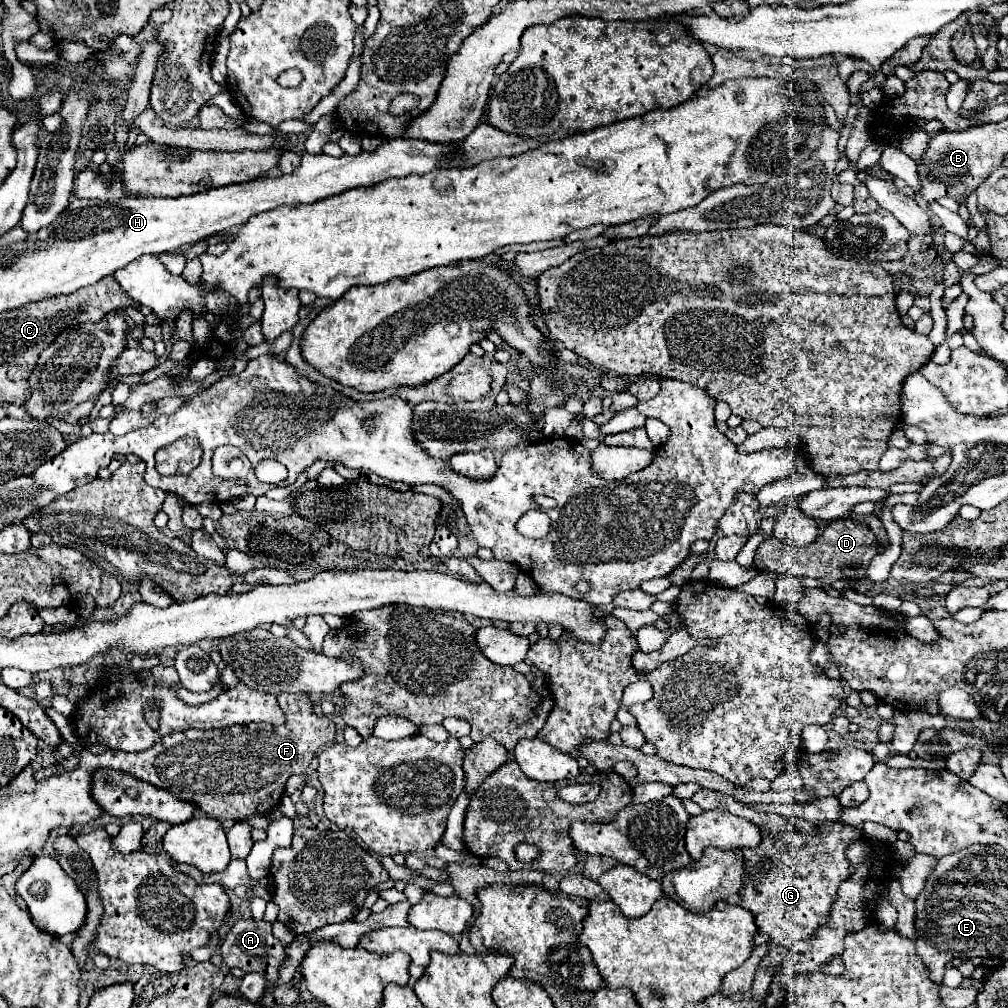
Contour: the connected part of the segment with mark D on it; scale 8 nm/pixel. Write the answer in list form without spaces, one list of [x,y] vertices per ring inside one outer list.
[[[845,516],[831,524],[825,524],[823,532],[815,538],[815,542],[805,548],[791,548],[773,538],[763,540],[755,552],[755,568],[777,574],[809,576],[825,584],[833,584],[835,580],[861,578],[875,554],[877,554],[877,544],[871,528],[865,522],[855,522],[851,516]]]

